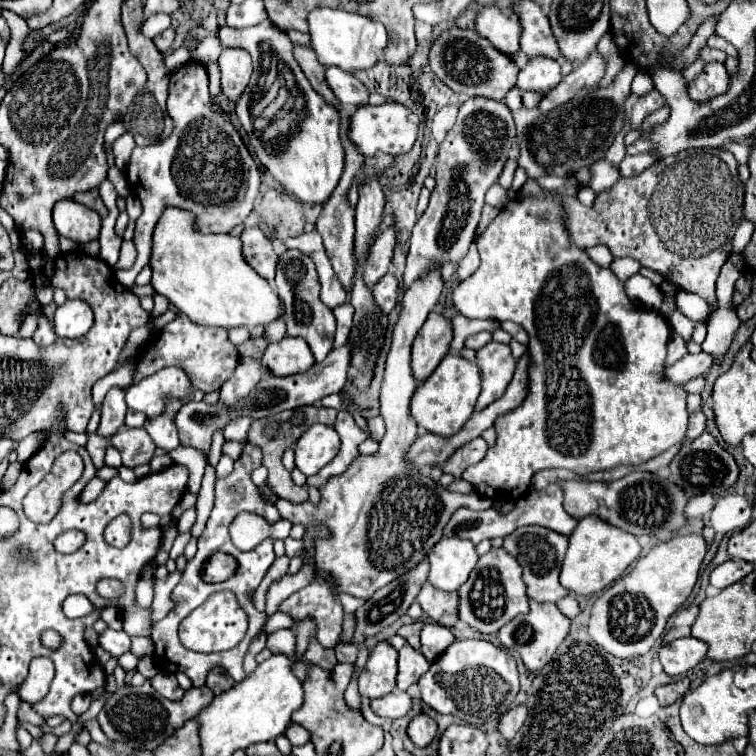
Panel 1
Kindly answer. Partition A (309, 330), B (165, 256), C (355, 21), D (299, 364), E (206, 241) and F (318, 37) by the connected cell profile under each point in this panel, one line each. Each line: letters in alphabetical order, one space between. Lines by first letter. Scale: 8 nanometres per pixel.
A
B E
C F
D

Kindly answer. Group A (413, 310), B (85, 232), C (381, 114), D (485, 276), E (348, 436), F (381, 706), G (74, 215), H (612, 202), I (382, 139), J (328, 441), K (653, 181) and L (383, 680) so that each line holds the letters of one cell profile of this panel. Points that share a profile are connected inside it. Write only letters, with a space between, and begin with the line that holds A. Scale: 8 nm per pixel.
A
B G
C I
D
E
F
H K
J
L

